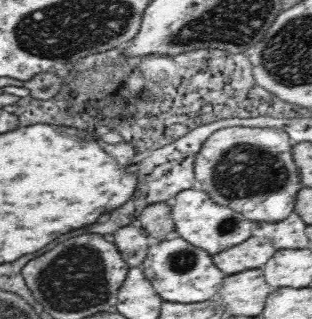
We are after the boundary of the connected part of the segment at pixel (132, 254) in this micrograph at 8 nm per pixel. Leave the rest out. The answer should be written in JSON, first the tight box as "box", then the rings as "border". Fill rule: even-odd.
{"box":[110,226,148,267],"border":[[[125,226],[110,238],[130,267],[138,267],[148,253],[148,232],[143,227]]]}

